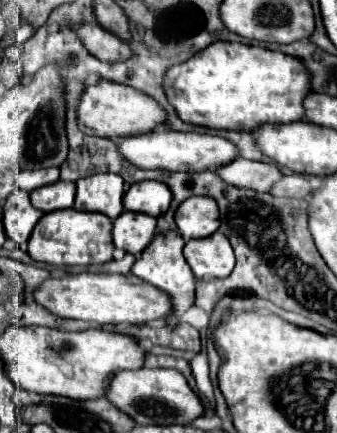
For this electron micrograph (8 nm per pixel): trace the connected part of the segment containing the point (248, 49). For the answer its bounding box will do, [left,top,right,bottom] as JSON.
[163,42,309,132]

